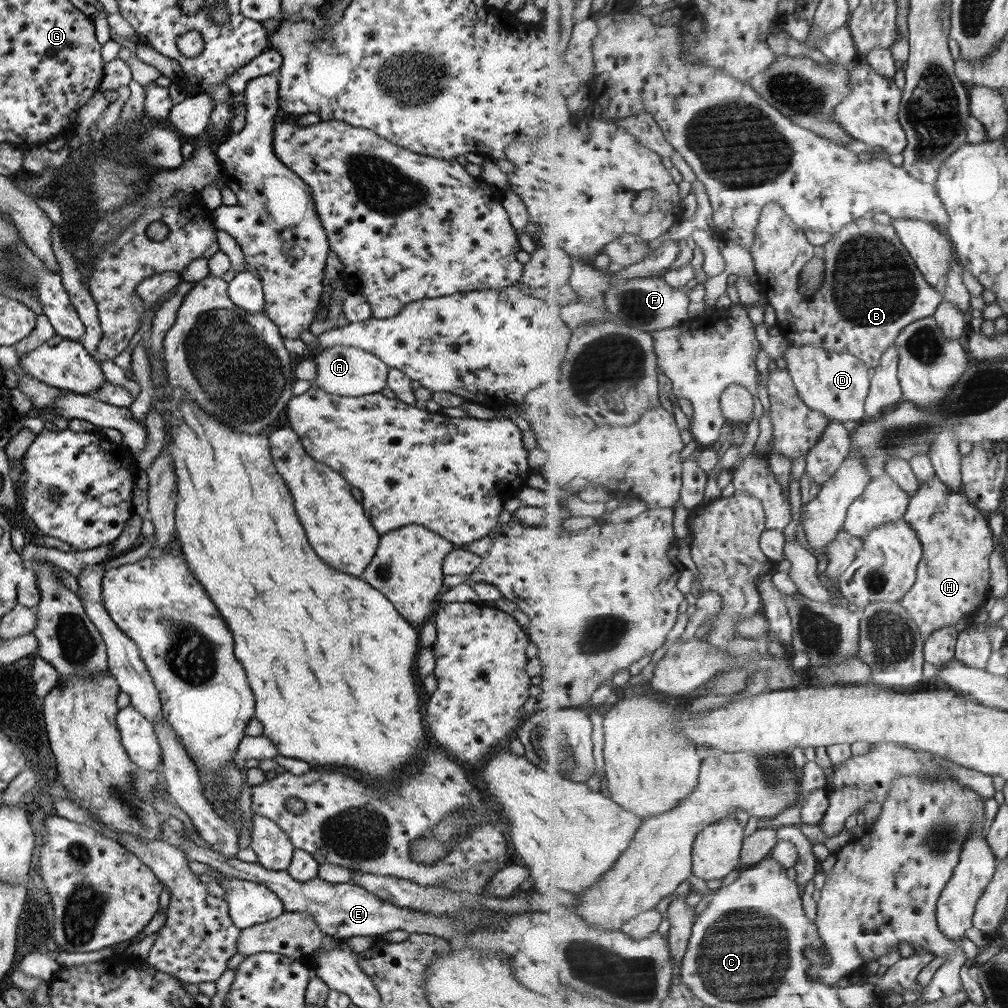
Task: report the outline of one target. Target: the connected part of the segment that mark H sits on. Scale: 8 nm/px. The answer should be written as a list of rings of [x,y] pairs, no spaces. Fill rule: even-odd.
[[[938,476],[929,480],[922,480],[919,490],[910,497],[910,506],[904,520],[915,529],[915,533],[919,535],[918,537],[922,539],[924,553],[922,561],[919,563],[918,568],[918,580],[911,588],[910,592],[907,593],[903,600],[901,600],[902,605],[906,607],[906,610],[909,611],[909,614],[918,622],[919,628],[922,630],[922,635],[924,638],[927,638],[931,633],[934,633],[936,630],[945,629],[948,626],[955,625],[961,618],[968,618],[970,621],[975,612],[979,608],[983,607],[987,598],[991,595],[990,590],[990,580],[991,580],[991,571],[990,571],[990,560],[993,550],[995,550],[995,541],[996,538],[989,528],[989,520],[985,518],[985,512],[981,512],[979,507],[976,507],[974,503],[970,502],[970,499],[962,491],[951,490],[946,483],[942,481]]]

